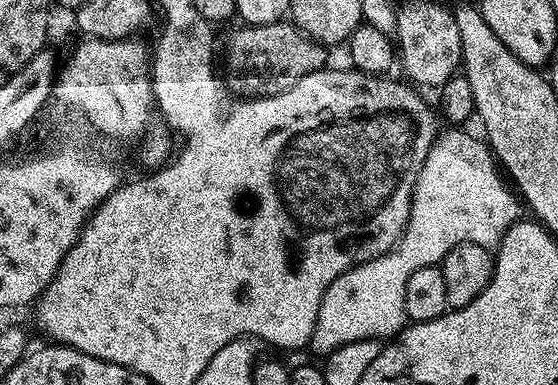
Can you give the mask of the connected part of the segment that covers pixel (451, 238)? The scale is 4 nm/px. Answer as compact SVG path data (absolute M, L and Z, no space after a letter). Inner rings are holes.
M467 129L447 130L451 131L445 132L444 135L442 132L436 138L435 144L425 157L425 165L421 165L421 173L411 194L409 221L399 240L381 257L365 261L350 271L341 273L341 277L337 277L337 281L333 281L329 289L325 289L325 297L321 297L317 321L309 344L310 350L315 350L321 357L328 357L335 350L351 342L366 339L387 341L398 335L408 322L405 313L405 284L408 283L409 277L413 277L413 273L417 273L417 269L442 264L444 257L453 249L457 249L457 245L472 243L488 249L498 248L499 242L507 235L507 230L520 222L520 200L509 186L490 147L478 134L475 136L463 131Z

